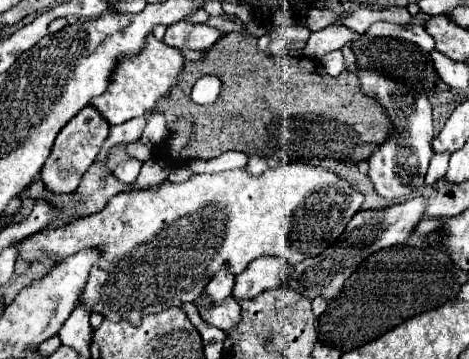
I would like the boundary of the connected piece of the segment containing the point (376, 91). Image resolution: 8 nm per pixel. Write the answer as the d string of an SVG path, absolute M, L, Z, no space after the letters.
M357 69L357 75L361 79L361 93L365 93L371 99L377 99L381 107L385 107L387 119L391 123L391 133L373 151L369 159L369 177L375 183L375 189L379 195L389 199L405 199L415 191L415 187L421 187L425 181L425 171L429 167L429 159L433 155L431 141L433 141L433 123L431 123L431 103L427 95L413 93L401 83L395 83L379 73Z

